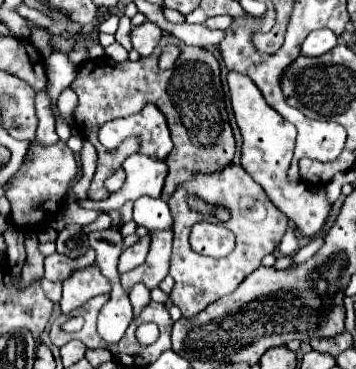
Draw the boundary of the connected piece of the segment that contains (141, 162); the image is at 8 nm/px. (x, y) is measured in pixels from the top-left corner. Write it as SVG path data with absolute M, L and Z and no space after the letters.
M134 153L122 163L122 169L126 171L126 181L120 191L110 193L106 201L97 202L90 199L79 201L79 206L85 209L110 211L110 209L120 209L126 201L136 201L142 195L160 197L162 185L168 173L168 167L164 161L150 159L142 153Z

